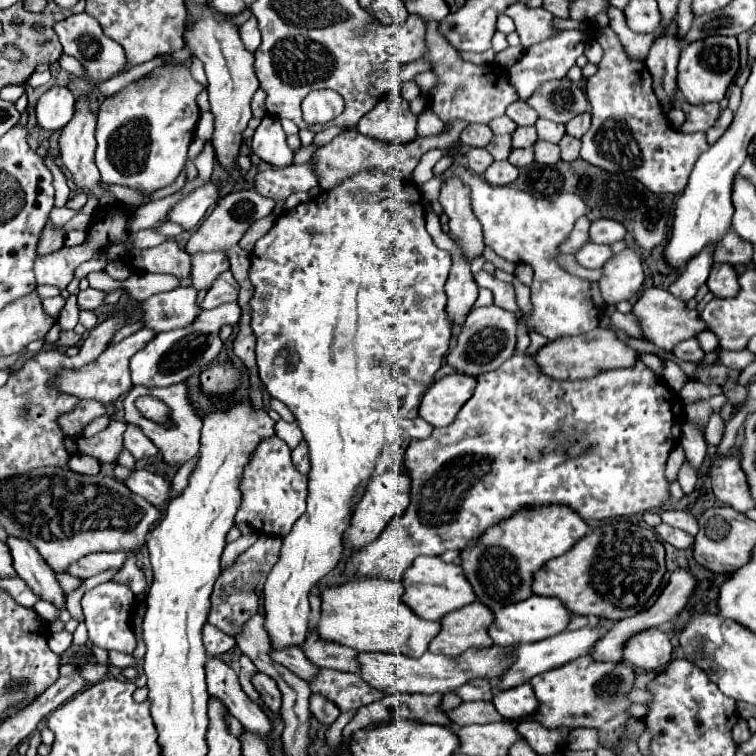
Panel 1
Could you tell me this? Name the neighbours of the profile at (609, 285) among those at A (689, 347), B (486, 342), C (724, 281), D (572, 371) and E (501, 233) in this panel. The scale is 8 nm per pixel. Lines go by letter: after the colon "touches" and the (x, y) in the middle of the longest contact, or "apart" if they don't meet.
A: apart
B: apart
C: apart
D: apart
E: touches (602, 295)

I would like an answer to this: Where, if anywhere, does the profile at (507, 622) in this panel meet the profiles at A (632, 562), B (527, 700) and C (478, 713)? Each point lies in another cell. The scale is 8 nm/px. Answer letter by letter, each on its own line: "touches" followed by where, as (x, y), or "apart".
A: touches (556, 598)
B: apart
C: apart

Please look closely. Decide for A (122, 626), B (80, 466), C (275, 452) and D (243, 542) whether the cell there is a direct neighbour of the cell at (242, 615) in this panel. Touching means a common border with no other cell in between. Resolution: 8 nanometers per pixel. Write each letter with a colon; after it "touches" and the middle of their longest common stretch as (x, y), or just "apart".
A: apart
B: apart
C: touches (271, 536)
D: touches (240, 555)

